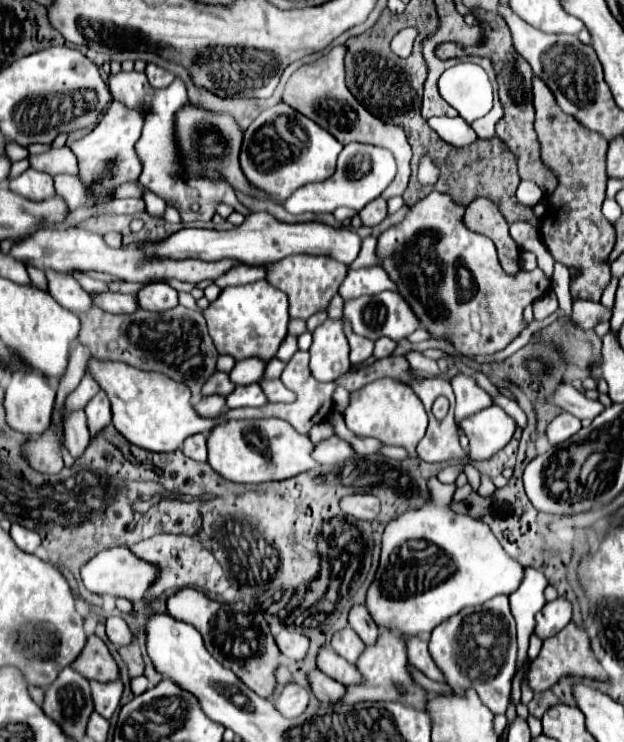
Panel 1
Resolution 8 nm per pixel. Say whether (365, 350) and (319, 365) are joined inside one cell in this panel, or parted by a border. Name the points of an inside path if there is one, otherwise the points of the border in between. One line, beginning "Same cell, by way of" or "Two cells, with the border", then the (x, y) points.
Two cells, with the border (344, 319), (344, 333), (348, 338), (349, 358), (351, 361), (351, 366)

